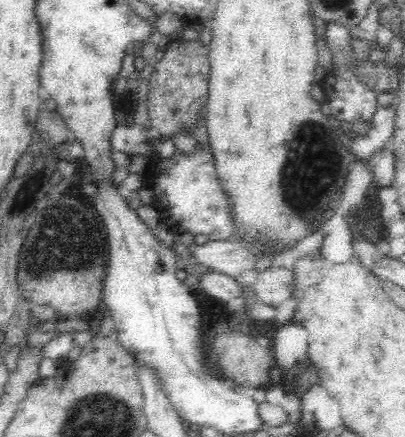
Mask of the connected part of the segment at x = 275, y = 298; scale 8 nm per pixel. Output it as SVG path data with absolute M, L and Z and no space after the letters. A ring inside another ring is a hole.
M278 264L257 272L249 289L256 291L258 300L278 310L285 301L290 300L295 290L295 274L290 265Z

